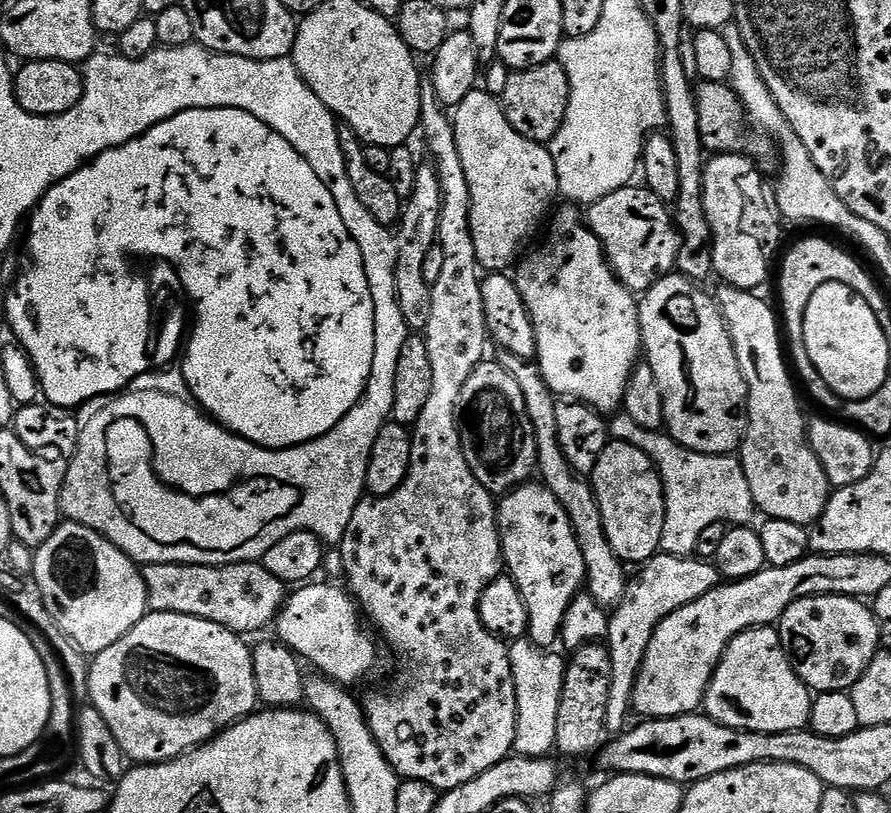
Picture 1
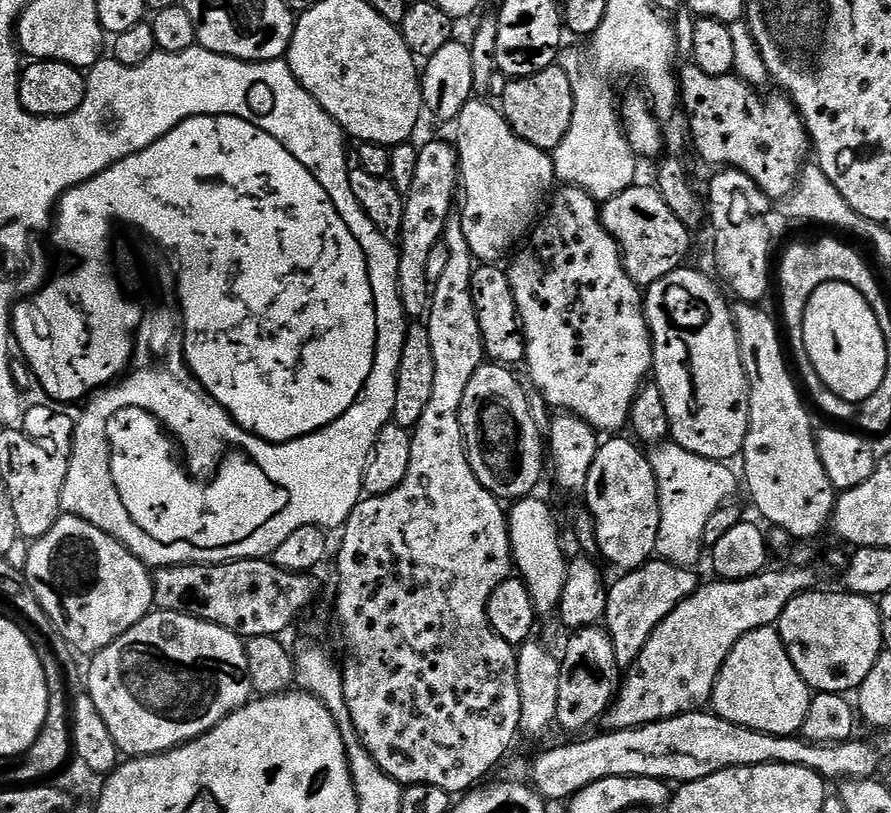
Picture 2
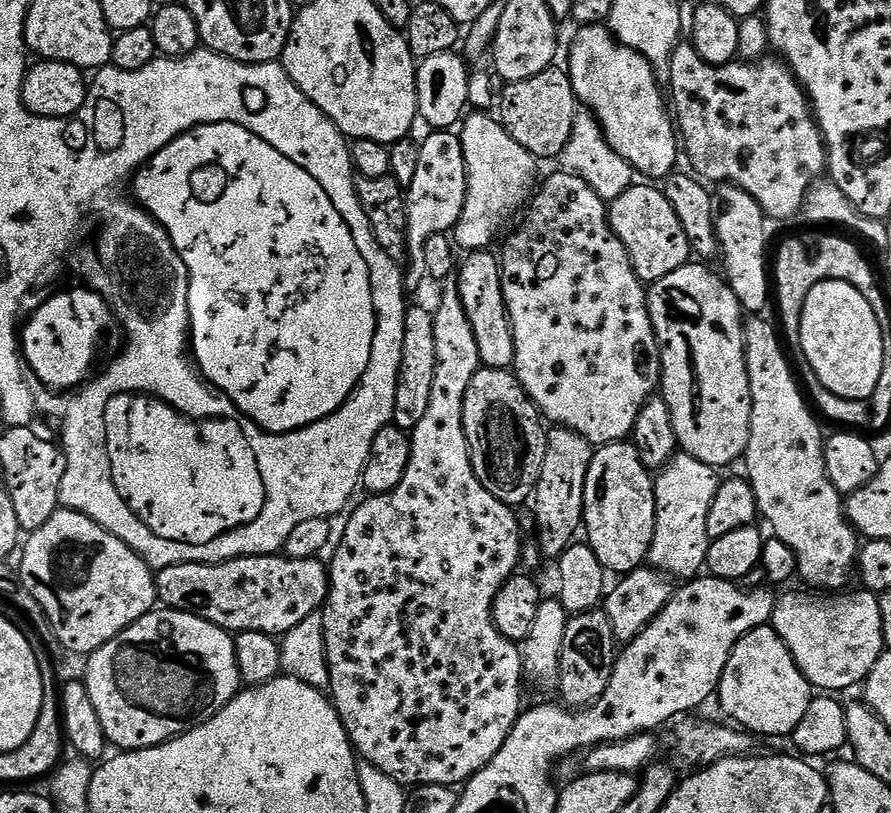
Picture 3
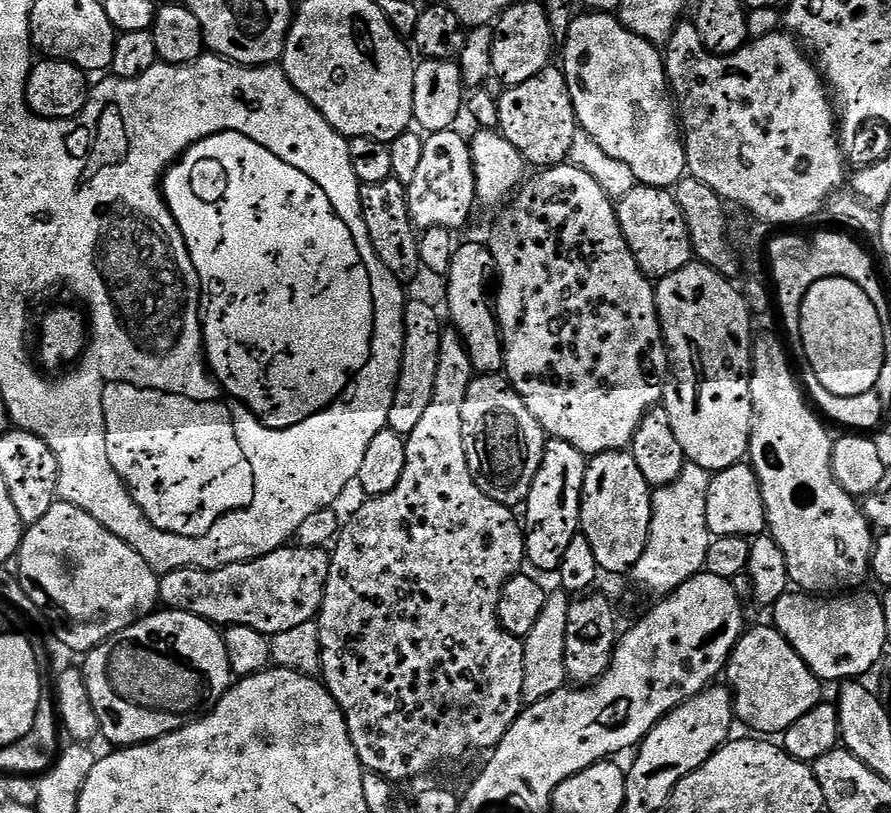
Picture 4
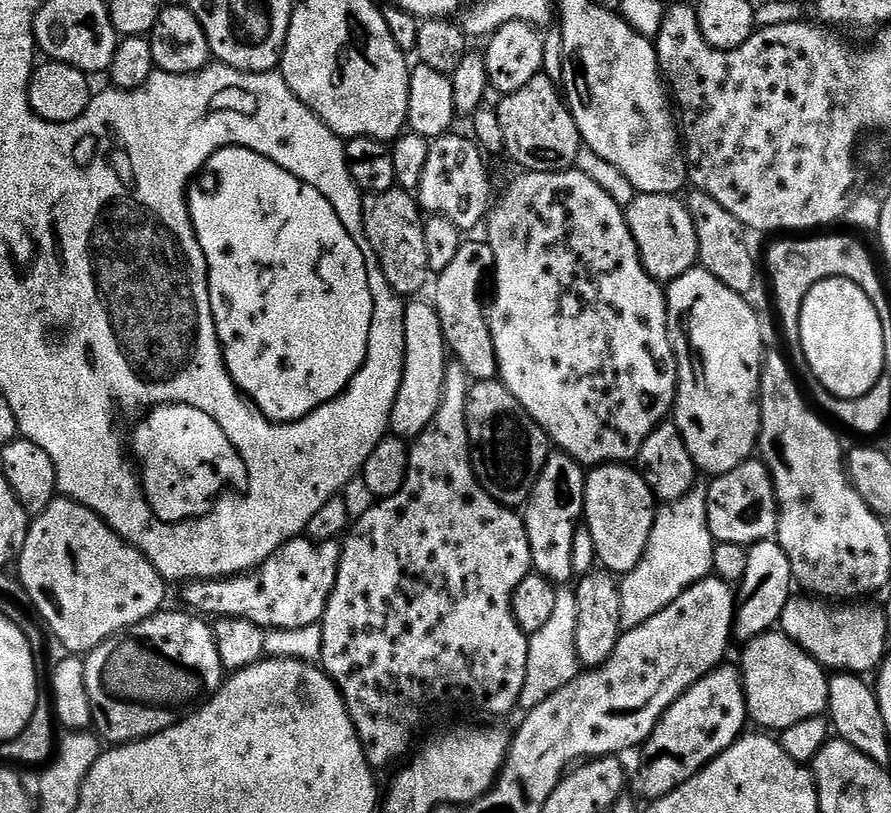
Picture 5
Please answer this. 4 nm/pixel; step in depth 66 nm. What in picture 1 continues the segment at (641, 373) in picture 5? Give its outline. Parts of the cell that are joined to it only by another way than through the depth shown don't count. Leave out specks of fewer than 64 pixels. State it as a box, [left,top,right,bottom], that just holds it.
[514,206,642,414]

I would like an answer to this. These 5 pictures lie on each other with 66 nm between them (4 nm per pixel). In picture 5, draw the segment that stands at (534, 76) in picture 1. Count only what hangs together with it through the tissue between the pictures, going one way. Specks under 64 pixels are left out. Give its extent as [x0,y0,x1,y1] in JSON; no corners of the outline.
[498,75,582,172]

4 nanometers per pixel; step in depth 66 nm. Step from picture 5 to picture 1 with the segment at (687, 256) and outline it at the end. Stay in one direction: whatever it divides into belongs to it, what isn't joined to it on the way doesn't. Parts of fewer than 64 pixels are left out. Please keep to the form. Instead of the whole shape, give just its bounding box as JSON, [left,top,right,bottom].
[586,186,680,294]

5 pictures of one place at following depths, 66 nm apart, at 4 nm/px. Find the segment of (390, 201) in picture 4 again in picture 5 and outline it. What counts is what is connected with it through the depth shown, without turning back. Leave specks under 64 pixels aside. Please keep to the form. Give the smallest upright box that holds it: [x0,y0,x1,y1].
[362,186,430,298]

